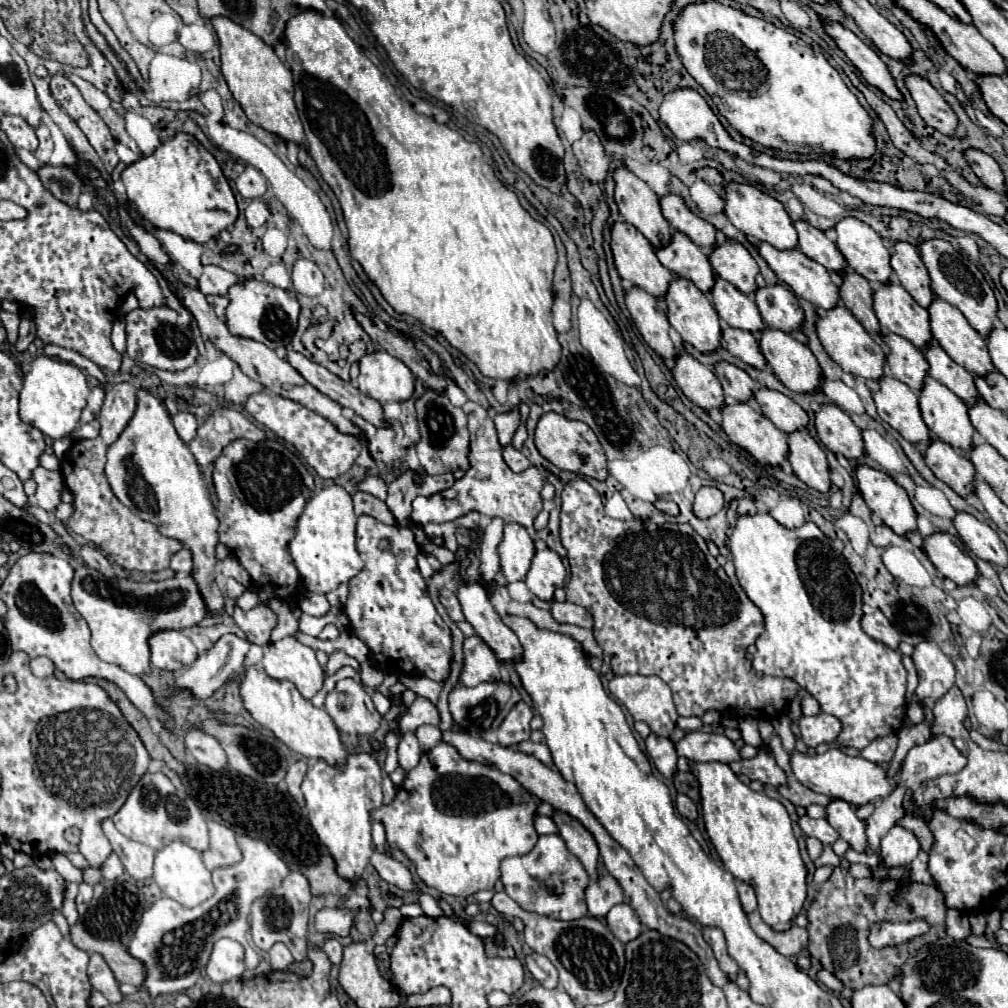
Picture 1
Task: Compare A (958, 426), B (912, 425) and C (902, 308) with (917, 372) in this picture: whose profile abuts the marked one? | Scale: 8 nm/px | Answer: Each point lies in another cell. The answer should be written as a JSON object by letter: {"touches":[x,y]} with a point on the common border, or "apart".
{"A":{"touches":[923,383]},"B":{"touches":[903,382]},"C":{"touches":[905,338]}}

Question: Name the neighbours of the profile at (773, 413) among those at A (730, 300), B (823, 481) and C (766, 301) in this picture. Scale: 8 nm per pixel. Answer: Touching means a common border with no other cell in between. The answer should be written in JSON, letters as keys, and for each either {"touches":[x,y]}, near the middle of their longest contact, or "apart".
{"A":"apart","B":{"touches":[796,430]},"C":"apart"}

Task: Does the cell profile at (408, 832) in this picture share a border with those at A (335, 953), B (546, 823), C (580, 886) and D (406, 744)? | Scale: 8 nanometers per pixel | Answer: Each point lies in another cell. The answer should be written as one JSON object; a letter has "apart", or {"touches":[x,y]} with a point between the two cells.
{"A":"apart","B":{"touches":[534,825]},"C":{"touches":[515,855]},"D":{"touches":[417,763]}}

